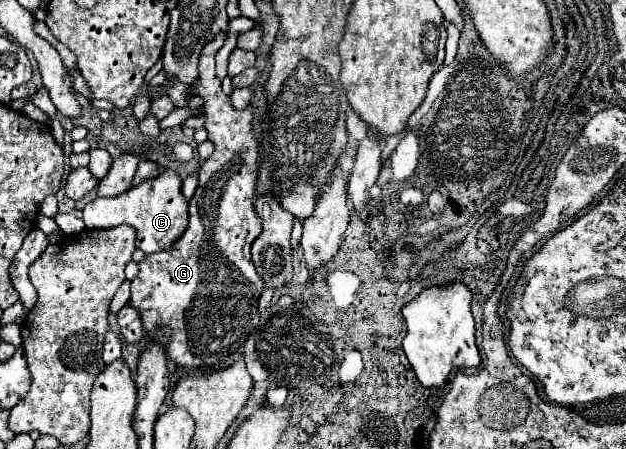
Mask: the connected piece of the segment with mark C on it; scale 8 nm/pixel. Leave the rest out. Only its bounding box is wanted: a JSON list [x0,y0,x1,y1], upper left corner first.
[83,169,189,255]

